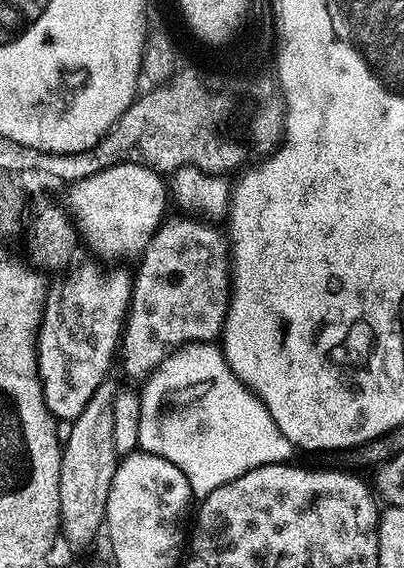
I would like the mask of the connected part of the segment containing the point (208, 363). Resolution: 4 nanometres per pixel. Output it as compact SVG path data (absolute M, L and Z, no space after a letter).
M198 342L173 350L147 379L144 392L139 392L138 395L139 450L149 451L151 455L178 465L193 496L203 497L214 493L214 489L242 477L242 473L250 469L258 469L271 463L286 463L293 458L292 443L286 441L282 429L274 425L274 417L270 417L266 405L232 372L219 346Z

